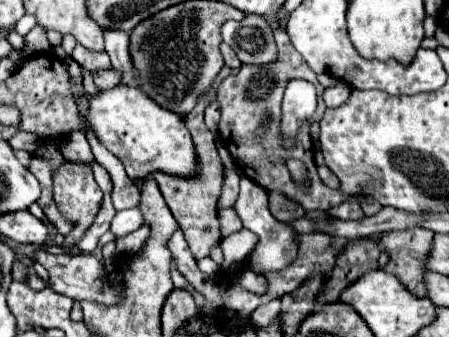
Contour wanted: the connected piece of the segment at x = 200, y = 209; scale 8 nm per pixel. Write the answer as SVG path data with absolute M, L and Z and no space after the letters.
M213 80L213 84L205 90L205 94L201 94L197 98L197 104L195 108L187 114L185 118L185 124L193 136L193 142L195 142L195 148L197 148L197 154L199 154L199 178L193 178L191 182L187 182L185 178L171 178L171 176L161 176L159 178L159 184L163 180L163 198L171 210L171 214L175 216L179 228L183 230L185 234L185 240L193 252L193 256L197 260L209 256L209 248L215 246L221 238L221 232L219 232L219 222L217 222L217 200L219 200L219 194L221 194L221 186L223 186L223 162L217 154L217 146L215 146L215 136L209 132L209 128L205 126L205 120L203 120L203 112L205 108L215 100L215 90L217 90L219 82Z

